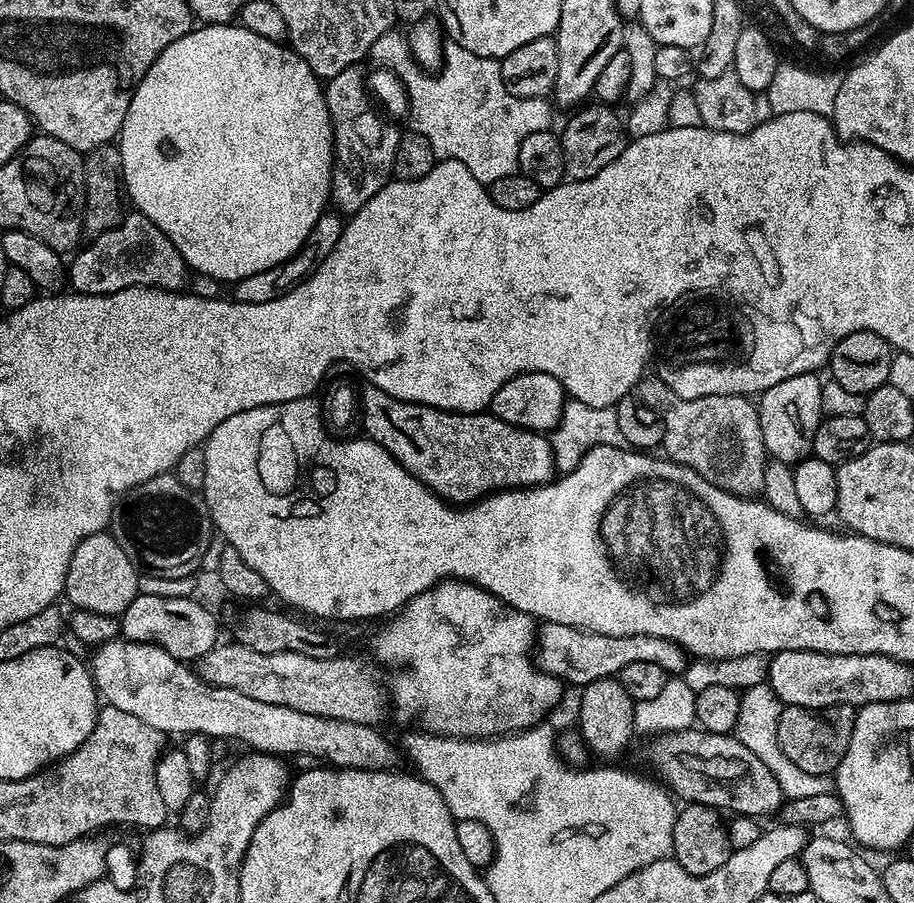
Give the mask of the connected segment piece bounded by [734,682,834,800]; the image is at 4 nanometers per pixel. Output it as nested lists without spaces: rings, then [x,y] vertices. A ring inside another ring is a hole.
[[[767,682],[746,688],[740,692],[740,709],[738,710],[738,722],[734,733],[736,740],[746,746],[778,778],[778,786],[784,791],[785,797],[789,800],[794,798],[807,798],[814,794],[826,794],[833,791],[834,780],[832,776],[819,776],[818,774],[806,774],[799,766],[794,766],[786,754],[782,754],[782,746],[778,746],[778,718],[780,717],[781,703],[774,694],[772,687]]]

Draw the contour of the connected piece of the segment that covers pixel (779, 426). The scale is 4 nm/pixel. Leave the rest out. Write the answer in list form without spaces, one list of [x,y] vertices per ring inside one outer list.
[[[816,372],[794,374],[778,386],[770,386],[759,393],[758,411],[765,453],[773,460],[781,460],[793,466],[804,460],[812,451],[814,430],[818,430],[822,413],[822,380]]]

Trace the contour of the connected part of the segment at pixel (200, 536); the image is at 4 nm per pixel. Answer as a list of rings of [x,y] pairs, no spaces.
[[[165,474],[150,478],[150,482],[142,482],[125,494],[112,512],[110,534],[145,573],[158,578],[178,579],[201,571],[203,564],[200,563],[208,552],[208,543],[214,537],[214,525],[203,495],[182,486],[175,474]]]

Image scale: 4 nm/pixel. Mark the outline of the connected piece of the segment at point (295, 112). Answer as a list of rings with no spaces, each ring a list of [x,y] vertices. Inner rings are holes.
[[[236,22],[230,24],[205,24],[193,27],[192,31],[186,33],[182,38],[170,42],[170,46],[166,46],[166,50],[162,50],[162,54],[156,59],[154,66],[150,66],[150,70],[134,90],[130,110],[126,110],[124,125],[120,128],[118,147],[122,154],[122,170],[120,174],[124,177],[126,196],[130,201],[131,207],[135,211],[141,212],[146,218],[150,218],[150,222],[154,222],[154,226],[158,226],[158,230],[162,230],[162,234],[166,234],[166,238],[170,238],[170,242],[174,242],[178,254],[182,254],[184,263],[188,265],[193,273],[201,272],[221,282],[245,280],[250,278],[250,274],[258,274],[258,270],[270,270],[274,266],[286,262],[295,252],[300,251],[308,243],[308,235],[314,226],[314,222],[318,222],[318,218],[325,215],[327,208],[324,207],[329,207],[330,204],[332,194],[332,119],[330,118],[330,110],[326,106],[324,84],[320,77],[314,74],[314,70],[310,70],[310,66],[290,46],[285,46],[283,43],[270,38],[262,38],[262,34],[254,34],[250,29]]]

